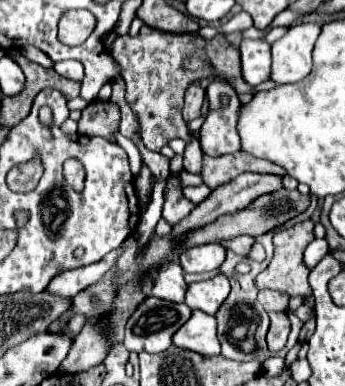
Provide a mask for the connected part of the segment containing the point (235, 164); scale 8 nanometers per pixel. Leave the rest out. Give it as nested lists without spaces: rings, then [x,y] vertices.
[[[236,151],[232,155],[220,155],[220,157],[204,157],[202,167],[202,179],[210,189],[216,189],[240,173],[254,171],[254,173],[278,173],[284,175],[284,169],[280,169],[276,163],[270,163],[266,159],[254,157],[246,151]]]

